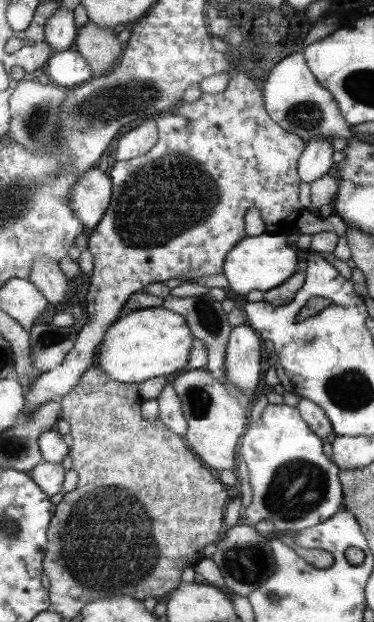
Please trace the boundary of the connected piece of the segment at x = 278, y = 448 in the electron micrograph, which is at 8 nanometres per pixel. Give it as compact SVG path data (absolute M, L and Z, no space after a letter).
M283 402L280 405L267 404L260 418L248 425L241 441L240 455L247 465L253 492L252 502L245 512L246 521L251 526L268 519L274 525L276 535L292 534L321 524L338 512L344 496L344 491L340 489L341 483L338 483L339 467L322 453L322 440L306 425L298 409Z

